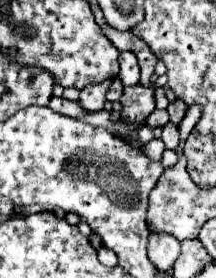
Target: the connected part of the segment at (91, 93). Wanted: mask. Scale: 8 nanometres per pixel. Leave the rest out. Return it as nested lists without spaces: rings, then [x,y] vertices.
[[[107,78],[107,80],[103,80],[103,82],[99,82],[99,84],[91,84],[91,86],[85,86],[83,90],[81,90],[81,98],[79,98],[79,102],[81,102],[81,106],[85,108],[85,110],[89,110],[89,112],[95,112],[95,110],[101,110],[103,108],[103,104],[107,102],[107,90],[109,90],[109,86],[111,86],[111,82],[113,82],[115,78]]]

